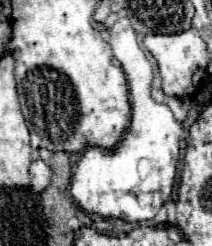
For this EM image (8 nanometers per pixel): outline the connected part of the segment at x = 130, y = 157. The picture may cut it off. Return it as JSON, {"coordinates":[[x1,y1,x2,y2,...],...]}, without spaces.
{"coordinates":[[119,18,109,28,109,32,113,56,121,62,129,84,131,124,113,152,101,150,97,146,91,146,83,152,71,178,71,196,89,214,99,214,105,219,123,218,125,222,139,222,133,223,132,230,135,230,139,226,147,226,143,225,147,222,145,220,155,218,163,202,171,196,183,128,173,118,169,106,157,104,151,98,149,76,153,76,153,68,145,56,145,50,137,42,137,34,129,18]]}

